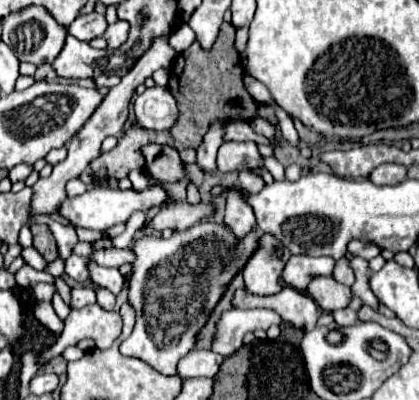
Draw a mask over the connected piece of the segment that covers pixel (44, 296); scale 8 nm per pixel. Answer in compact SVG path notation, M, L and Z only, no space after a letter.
M41 282L41 286L35 286L35 288L33 288L33 294L35 294L37 300L51 302L51 298L53 298L53 294L55 294L55 286Z

